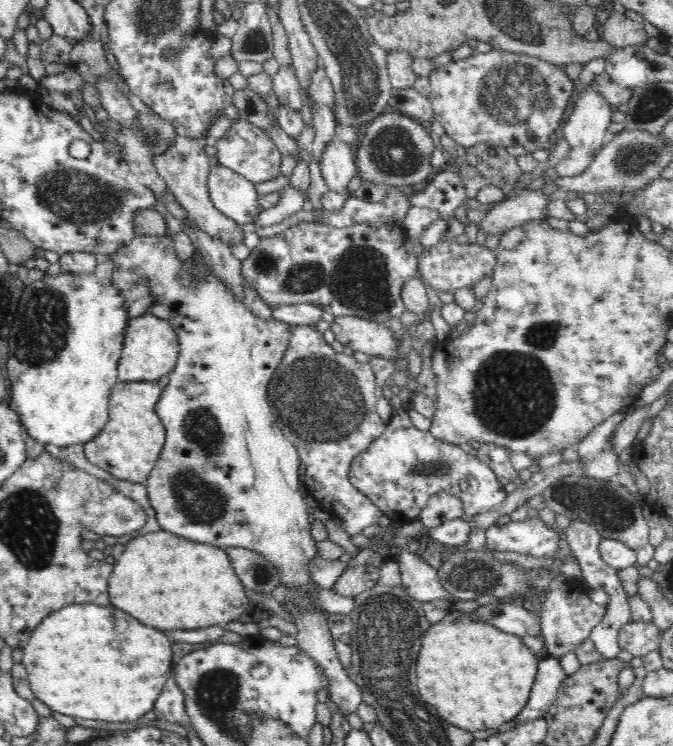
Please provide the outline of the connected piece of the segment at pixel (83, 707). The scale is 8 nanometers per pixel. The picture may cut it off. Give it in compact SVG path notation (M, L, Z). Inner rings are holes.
M95 604L70 605L49 614L34 629L23 648L22 664L28 672L29 688L53 712L81 719L100 720L108 723L137 721L153 711L157 698L172 672L172 640L162 632L140 624L128 614L128 630L116 634L112 630L114 610ZM122 656L132 656L132 662L124 662Z

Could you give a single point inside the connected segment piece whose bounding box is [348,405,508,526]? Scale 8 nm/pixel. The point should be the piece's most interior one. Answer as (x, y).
(400, 472)

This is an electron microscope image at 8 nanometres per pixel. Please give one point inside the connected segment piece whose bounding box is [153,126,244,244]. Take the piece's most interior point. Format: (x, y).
(185, 166)

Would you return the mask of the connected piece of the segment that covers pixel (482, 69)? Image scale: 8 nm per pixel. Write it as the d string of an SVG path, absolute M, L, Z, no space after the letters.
M491 49L489 52L476 51L472 56L463 58L462 60L452 60L443 67L433 69L429 76L431 84L431 93L429 99L434 109L436 120L442 124L445 128L445 133L453 138L457 144L462 145L465 148L470 146L476 146L480 142L485 142L489 146L524 146L528 153L536 152L536 150L544 149L546 147L552 147L553 142L559 136L557 132L562 120L564 120L564 110L570 102L570 96L572 96L572 90L574 90L574 82L570 80L568 74L562 69L561 65L554 65L538 59L538 57L530 56L524 53L513 53L504 50Z

